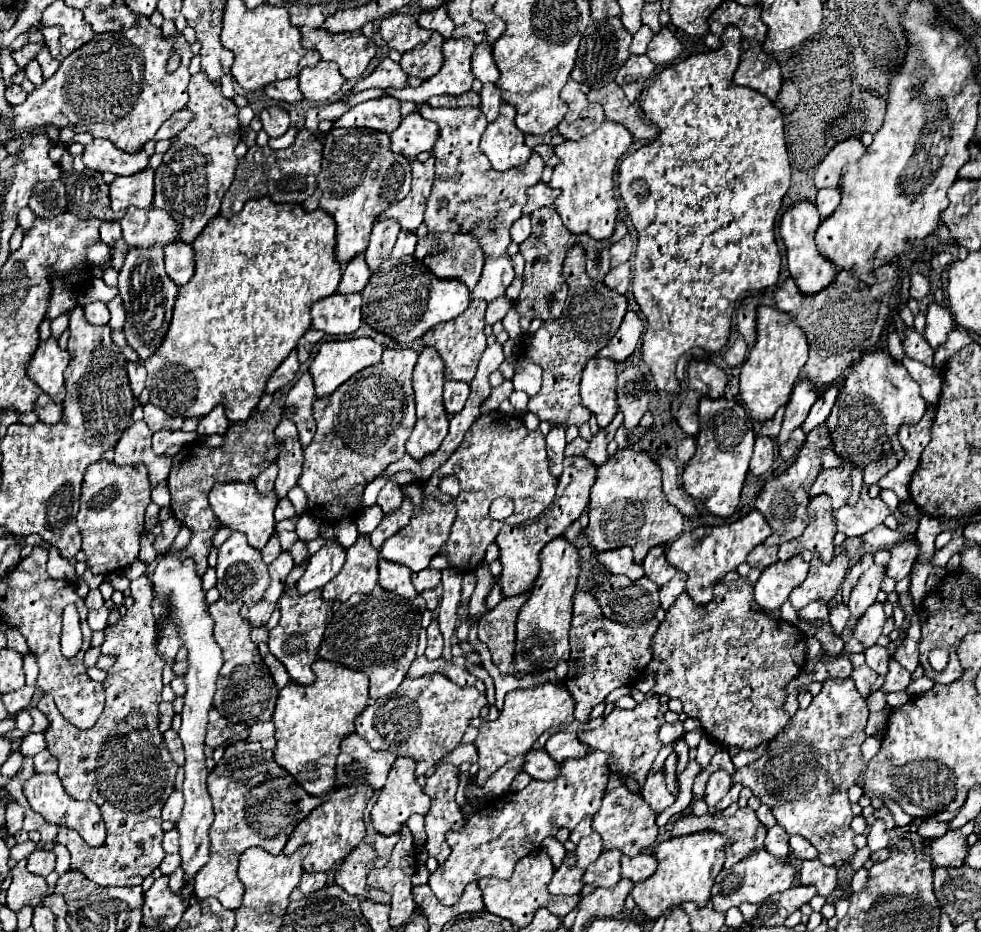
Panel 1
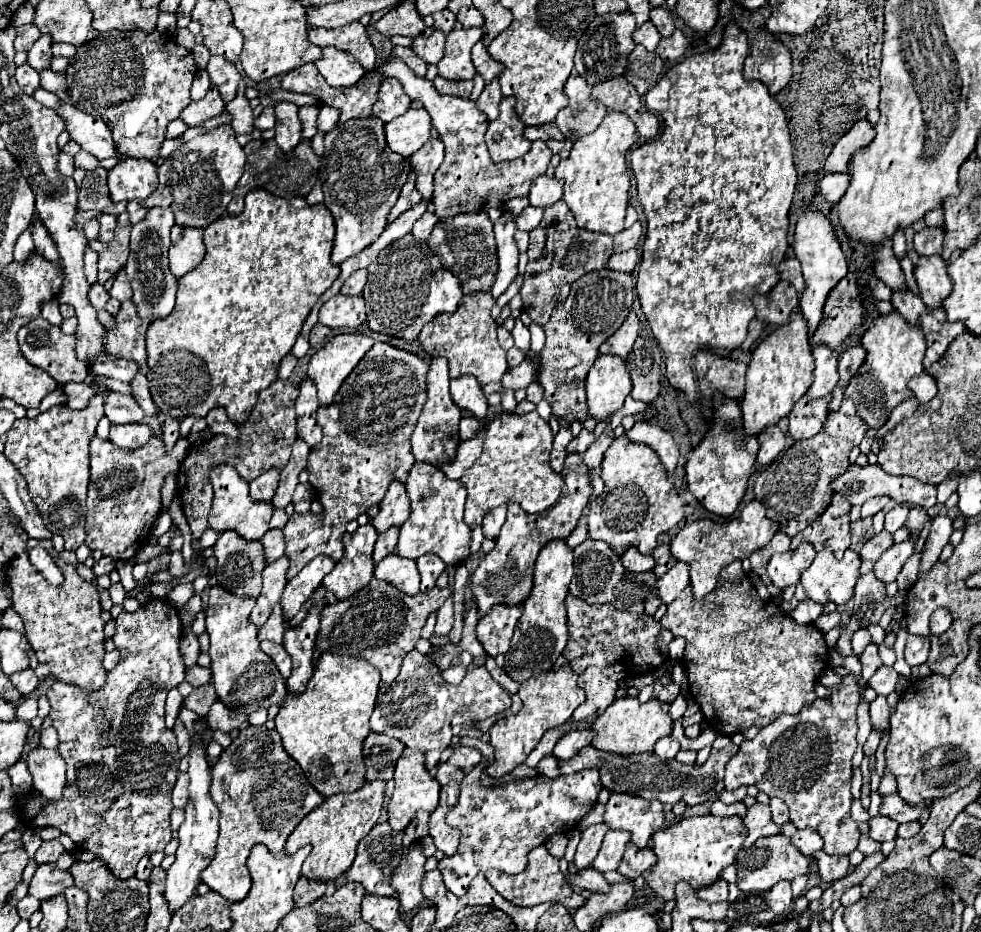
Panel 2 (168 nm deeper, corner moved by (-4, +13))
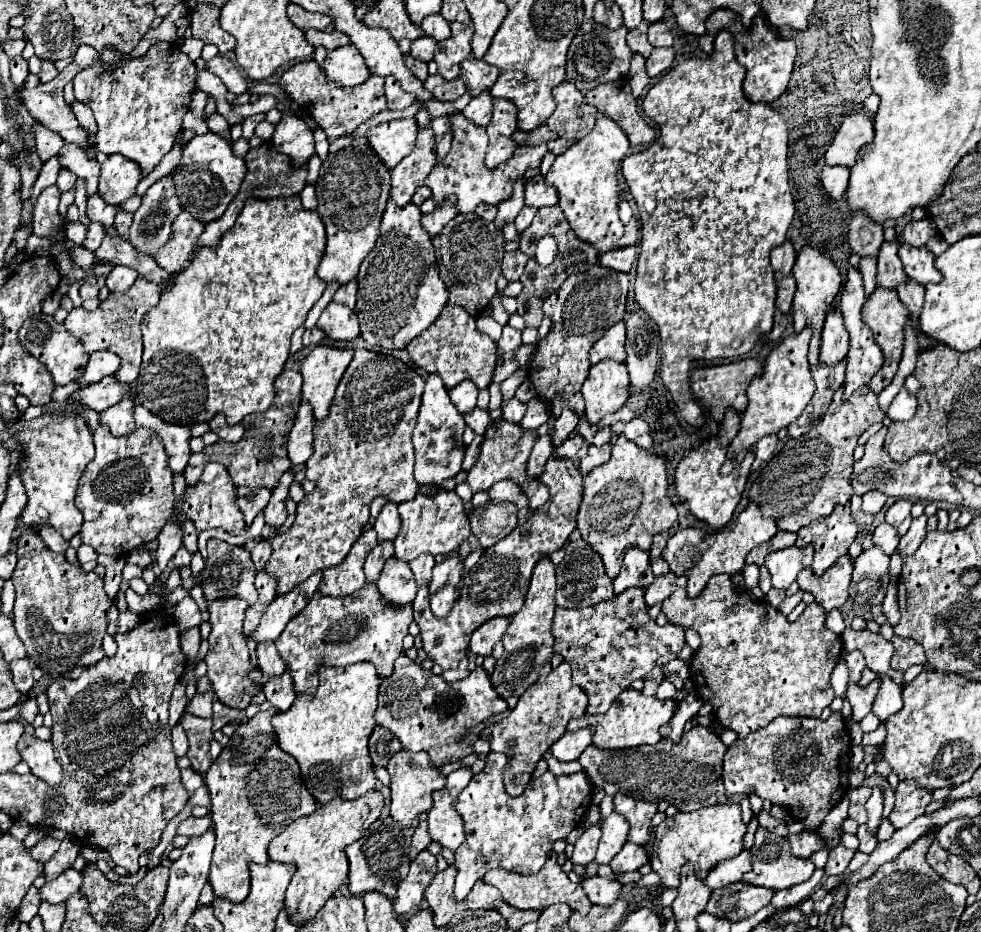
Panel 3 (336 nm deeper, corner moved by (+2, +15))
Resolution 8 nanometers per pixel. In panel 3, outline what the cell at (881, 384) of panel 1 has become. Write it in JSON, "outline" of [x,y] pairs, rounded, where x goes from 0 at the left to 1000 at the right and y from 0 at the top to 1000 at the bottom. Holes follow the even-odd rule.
{"outline":[[[894,309],[894,311],[884,320],[878,339],[880,339],[880,345],[890,354],[892,365],[894,365],[894,369],[898,371],[900,382],[902,382],[900,395],[898,395],[898,397],[888,406],[888,410],[886,410],[886,416],[888,416],[892,423],[896,423],[902,414],[908,412],[908,408],[910,408],[910,403],[912,403],[912,399],[914,399],[914,391],[916,391],[916,386],[918,386],[920,367],[923,367],[923,363],[920,363],[920,350],[923,350],[923,345],[925,345],[925,341],[927,341],[927,333],[923,330],[923,326],[918,326],[918,322],[916,322],[916,318],[914,318],[912,311]]]}

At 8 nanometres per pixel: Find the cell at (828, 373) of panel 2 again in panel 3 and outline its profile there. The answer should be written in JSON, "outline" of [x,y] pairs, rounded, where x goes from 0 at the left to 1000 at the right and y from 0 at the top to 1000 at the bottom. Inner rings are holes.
{"outline":[[[857,333],[845,335],[839,352],[835,388],[853,391],[863,382],[863,378],[865,378],[865,356],[861,356]]]}

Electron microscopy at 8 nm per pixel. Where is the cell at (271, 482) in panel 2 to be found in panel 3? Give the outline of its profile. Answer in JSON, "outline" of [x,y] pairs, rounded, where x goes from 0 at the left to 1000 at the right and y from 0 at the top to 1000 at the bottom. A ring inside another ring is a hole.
{"outline":[[[242,521],[240,524],[242,530],[242,543],[246,547],[246,552],[250,554],[250,567],[254,569],[260,554],[272,543],[276,526],[274,524],[254,524],[254,521]]]}

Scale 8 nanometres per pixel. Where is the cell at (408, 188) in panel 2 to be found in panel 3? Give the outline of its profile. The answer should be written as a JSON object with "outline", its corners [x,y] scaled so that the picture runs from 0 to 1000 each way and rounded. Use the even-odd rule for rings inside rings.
{"outline":[[[427,137],[421,163],[399,182],[399,212],[407,221],[417,219],[425,200],[433,197],[433,191],[443,176],[445,165],[441,163],[441,142],[437,142],[437,137]]]}

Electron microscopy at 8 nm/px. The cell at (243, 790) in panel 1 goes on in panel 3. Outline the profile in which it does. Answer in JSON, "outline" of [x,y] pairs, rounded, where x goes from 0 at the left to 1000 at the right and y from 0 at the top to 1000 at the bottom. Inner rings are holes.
{"outline":[[[274,760],[242,779],[233,798],[209,830],[221,897],[213,946],[219,961],[227,961],[235,968],[248,968],[252,964],[256,951],[254,927],[272,927],[274,903],[299,880],[323,869],[323,858],[309,843],[303,815],[282,798],[282,788],[276,779],[280,766],[282,762]]]}

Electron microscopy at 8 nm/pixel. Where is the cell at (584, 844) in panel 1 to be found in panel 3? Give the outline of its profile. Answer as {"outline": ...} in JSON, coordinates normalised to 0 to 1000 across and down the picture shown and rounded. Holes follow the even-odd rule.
{"outline":[[[611,886],[598,888],[594,893],[594,897],[586,906],[586,914],[584,914],[582,925],[584,927],[592,927],[592,929],[598,929],[600,925],[604,925],[607,923],[607,914],[609,914],[609,906],[611,906],[611,899],[613,899],[613,888]]]}

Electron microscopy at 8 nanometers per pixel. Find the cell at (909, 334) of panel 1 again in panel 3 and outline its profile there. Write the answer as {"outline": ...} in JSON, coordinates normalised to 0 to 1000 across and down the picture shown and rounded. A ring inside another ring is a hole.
{"outline":[[[912,258],[912,260],[902,260],[898,264],[898,270],[896,270],[896,285],[894,285],[894,307],[900,307],[900,309],[914,309],[916,305],[920,305],[925,300],[923,292],[920,292],[920,285],[918,285],[918,279],[914,275],[914,268],[916,268],[918,260]]]}

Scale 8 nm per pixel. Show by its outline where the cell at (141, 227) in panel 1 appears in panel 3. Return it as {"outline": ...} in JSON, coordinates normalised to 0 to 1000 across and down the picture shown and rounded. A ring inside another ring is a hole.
{"outline":[[[121,225],[121,227],[119,227],[117,247],[119,247],[121,253],[129,253],[131,242],[134,242],[134,236],[136,236],[136,230],[131,230],[131,227],[127,227],[127,225]]]}

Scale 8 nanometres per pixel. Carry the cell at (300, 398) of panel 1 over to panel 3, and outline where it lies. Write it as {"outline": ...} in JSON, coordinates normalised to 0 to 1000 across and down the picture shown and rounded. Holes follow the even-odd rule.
{"outline":[[[307,431],[299,461],[295,466],[295,494],[299,500],[311,498],[319,487],[319,442],[315,431]]]}

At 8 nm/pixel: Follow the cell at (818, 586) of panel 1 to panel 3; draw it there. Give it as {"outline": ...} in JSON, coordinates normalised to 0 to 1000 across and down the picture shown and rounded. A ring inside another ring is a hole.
{"outline":[[[857,597],[845,612],[839,614],[839,618],[831,618],[827,609],[821,609],[812,627],[819,635],[825,635],[831,639],[831,646],[839,650],[843,657],[849,652],[857,652],[865,637],[865,624],[867,624],[867,614],[870,614],[870,601],[865,597]]]}

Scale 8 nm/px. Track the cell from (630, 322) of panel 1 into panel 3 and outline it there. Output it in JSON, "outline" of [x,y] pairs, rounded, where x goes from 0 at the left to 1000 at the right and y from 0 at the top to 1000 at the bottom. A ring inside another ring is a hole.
{"outline":[[[631,345],[621,352],[602,373],[602,388],[609,391],[613,386],[627,386],[637,388],[637,348]]]}

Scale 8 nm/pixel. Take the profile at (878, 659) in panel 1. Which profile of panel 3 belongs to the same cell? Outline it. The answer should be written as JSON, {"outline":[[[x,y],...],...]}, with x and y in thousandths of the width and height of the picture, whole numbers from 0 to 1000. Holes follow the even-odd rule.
{"outline":[[[870,697],[870,700],[863,700],[861,702],[861,710],[863,710],[863,717],[865,717],[865,734],[876,734],[878,730],[878,721],[882,717],[882,706],[876,697]]]}

